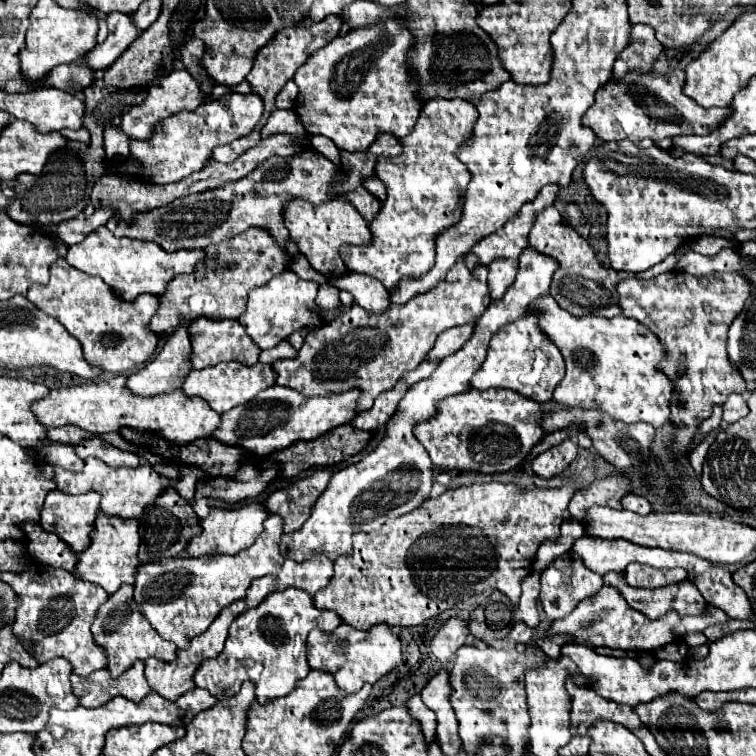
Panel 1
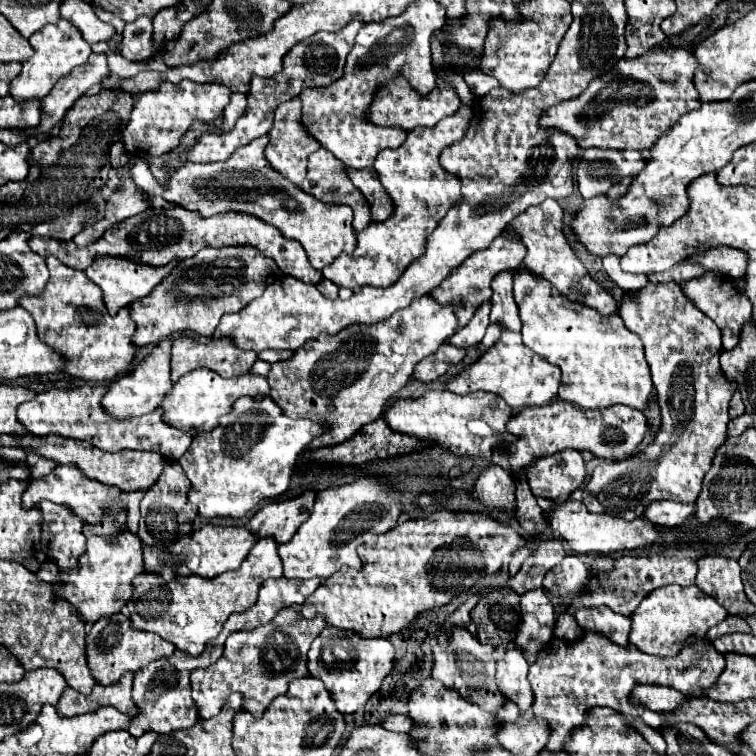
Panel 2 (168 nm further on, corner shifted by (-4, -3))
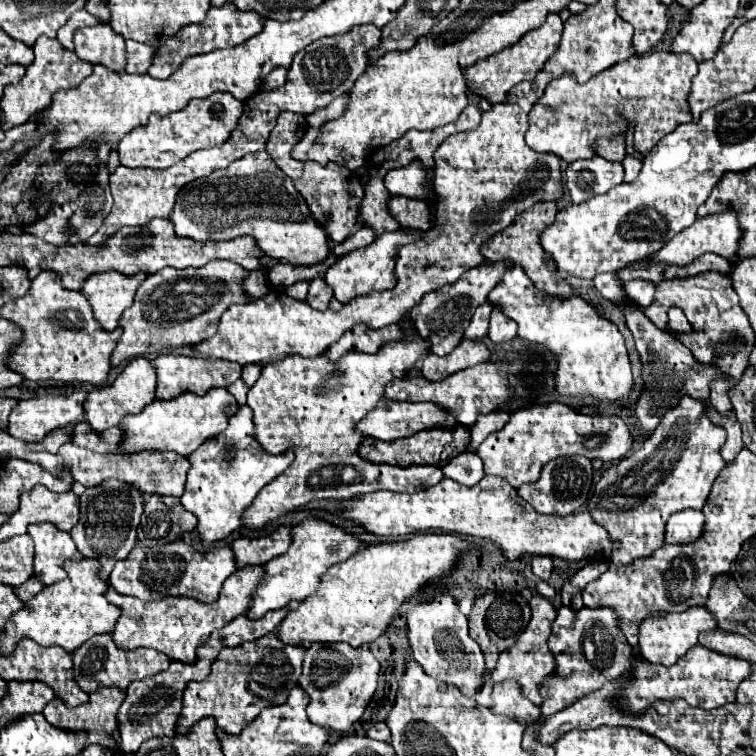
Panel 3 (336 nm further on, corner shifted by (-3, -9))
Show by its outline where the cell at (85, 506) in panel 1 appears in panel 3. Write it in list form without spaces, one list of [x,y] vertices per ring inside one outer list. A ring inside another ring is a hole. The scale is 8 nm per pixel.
[[[50,523],[30,525],[28,535],[34,541],[34,573],[32,573],[32,577],[44,585],[62,581],[66,577],[66,571],[62,569],[62,563],[66,559],[72,559],[72,561],[82,559],[70,533],[60,531]]]

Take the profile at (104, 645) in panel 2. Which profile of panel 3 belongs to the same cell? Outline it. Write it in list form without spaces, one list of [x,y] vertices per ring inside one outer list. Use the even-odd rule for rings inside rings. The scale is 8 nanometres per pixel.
[[[96,635],[94,639],[88,639],[82,647],[78,647],[78,651],[72,653],[72,661],[74,679],[84,693],[94,693],[100,687],[118,687],[120,691],[124,691],[132,681],[156,675],[170,665],[170,659],[154,649],[118,649],[110,635]]]

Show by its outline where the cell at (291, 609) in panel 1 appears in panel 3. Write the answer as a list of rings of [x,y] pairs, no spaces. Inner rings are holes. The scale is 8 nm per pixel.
[[[276,631],[256,641],[222,649],[212,663],[210,675],[200,683],[188,683],[182,697],[182,719],[178,719],[178,727],[174,731],[186,733],[196,721],[214,717],[218,729],[238,735],[260,715],[262,709],[286,703],[292,687],[298,685],[304,651],[304,647],[284,647],[276,637]]]

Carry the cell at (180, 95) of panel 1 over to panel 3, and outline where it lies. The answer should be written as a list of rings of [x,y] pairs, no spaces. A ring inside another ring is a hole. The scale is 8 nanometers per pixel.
[[[214,93],[206,99],[192,99],[190,105],[182,111],[170,113],[166,117],[152,115],[148,125],[136,127],[130,135],[124,135],[118,143],[118,155],[120,165],[138,169],[166,169],[182,159],[186,159],[190,153],[214,145],[222,145],[226,139],[230,139],[230,133],[238,125],[238,119],[244,111],[244,103],[240,99],[234,99],[226,93]]]

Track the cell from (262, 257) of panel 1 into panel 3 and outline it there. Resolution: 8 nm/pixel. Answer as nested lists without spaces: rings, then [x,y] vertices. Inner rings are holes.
[[[214,261],[200,269],[166,267],[154,275],[148,275],[136,291],[134,305],[128,307],[118,321],[122,337],[110,359],[112,367],[162,349],[192,345],[214,335],[218,331],[220,315],[234,303],[246,303],[246,295],[242,293],[244,277],[246,269],[230,261]],[[164,293],[174,299],[164,297]]]

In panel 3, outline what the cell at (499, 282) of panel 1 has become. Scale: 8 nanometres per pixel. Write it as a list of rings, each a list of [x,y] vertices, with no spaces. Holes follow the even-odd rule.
[[[494,307],[494,311],[492,311],[488,337],[494,343],[506,343],[506,341],[516,337],[516,325],[514,325],[512,319],[506,319],[506,315],[502,315],[502,311],[498,311],[498,309],[500,307]]]

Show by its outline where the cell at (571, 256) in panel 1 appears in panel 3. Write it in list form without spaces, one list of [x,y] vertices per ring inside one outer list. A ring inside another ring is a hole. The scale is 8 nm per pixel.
[[[538,201],[534,207],[530,207],[528,211],[524,211],[524,215],[520,215],[520,219],[514,219],[514,223],[506,229],[506,231],[500,231],[498,235],[492,235],[484,245],[482,245],[482,255],[484,259],[490,259],[490,261],[514,261],[514,263],[520,263],[522,269],[526,271],[528,279],[534,283],[534,287],[538,287],[540,291],[546,291],[546,293],[556,293],[556,295],[572,295],[574,291],[570,289],[570,285],[566,281],[560,281],[556,279],[554,275],[554,265],[544,263],[544,249],[540,247],[540,241],[538,241],[538,233],[554,223],[554,217],[556,217],[556,203],[554,201]]]

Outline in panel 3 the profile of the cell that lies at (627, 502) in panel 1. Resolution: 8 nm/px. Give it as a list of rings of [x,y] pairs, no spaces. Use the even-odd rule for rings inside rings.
[[[698,509],[674,513],[666,525],[666,543],[672,545],[694,543],[694,539],[702,535],[702,523],[704,523],[704,513]]]

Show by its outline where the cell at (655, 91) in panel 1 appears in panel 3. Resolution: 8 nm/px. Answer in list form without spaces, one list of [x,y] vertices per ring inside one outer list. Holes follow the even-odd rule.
[[[654,51],[650,55],[636,55],[628,61],[622,61],[594,75],[594,79],[588,79],[582,85],[574,79],[574,75],[560,75],[558,79],[552,79],[548,83],[544,95],[534,103],[528,115],[530,127],[526,131],[526,143],[538,153],[554,153],[566,163],[574,163],[578,159],[590,159],[594,155],[594,143],[598,137],[626,135],[628,123],[634,123],[634,149],[646,155],[666,133],[674,131],[680,123],[688,123],[692,119],[686,93],[680,91],[682,87],[690,87],[696,73],[698,63],[690,53]]]

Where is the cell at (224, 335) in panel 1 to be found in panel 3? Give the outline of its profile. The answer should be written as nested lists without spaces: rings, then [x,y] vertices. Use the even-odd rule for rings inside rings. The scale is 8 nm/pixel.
[[[158,355],[152,359],[158,381],[156,381],[156,399],[174,399],[186,391],[196,395],[206,395],[206,391],[214,387],[228,387],[236,379],[240,379],[242,367],[224,359],[200,359],[200,357],[184,357],[184,355]]]

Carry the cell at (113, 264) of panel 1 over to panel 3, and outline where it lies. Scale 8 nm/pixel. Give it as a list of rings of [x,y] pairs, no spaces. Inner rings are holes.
[[[104,271],[94,273],[86,279],[80,291],[90,301],[94,317],[104,331],[114,331],[118,327],[120,315],[130,307],[138,285],[146,277],[146,273],[118,275],[116,271]]]

